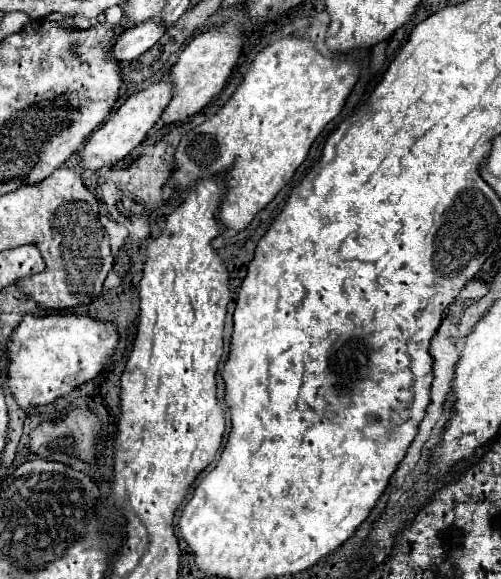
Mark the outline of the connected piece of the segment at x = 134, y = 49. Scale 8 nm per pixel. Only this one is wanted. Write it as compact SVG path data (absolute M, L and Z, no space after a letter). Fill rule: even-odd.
M149 20L133 28L125 28L121 30L121 36L117 36L117 42L113 42L109 58L117 62L131 62L147 52L163 36L163 32L165 26L159 20Z

